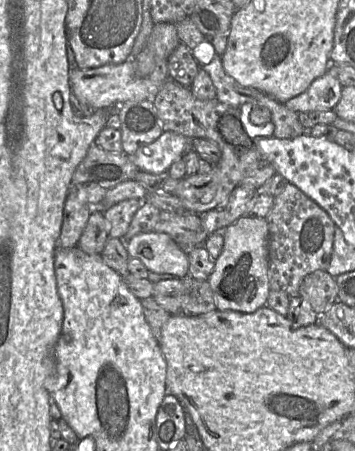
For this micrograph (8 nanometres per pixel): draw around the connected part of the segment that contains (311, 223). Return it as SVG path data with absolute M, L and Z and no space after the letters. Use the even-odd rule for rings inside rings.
M288 182L283 191L275 197L274 205L266 220L269 228L268 268L270 289L282 291L289 297L299 296L299 287L305 276L317 270L327 270L331 260L336 225L324 209L298 187Z

